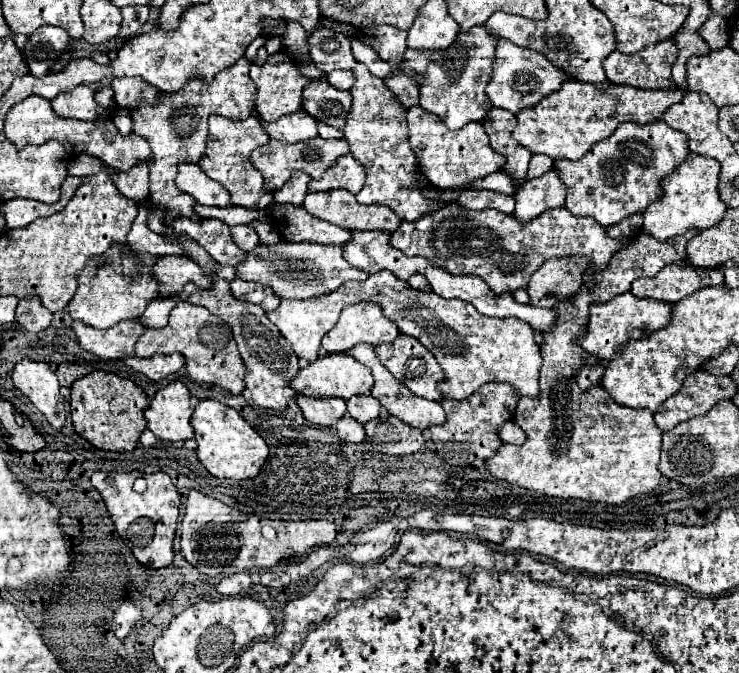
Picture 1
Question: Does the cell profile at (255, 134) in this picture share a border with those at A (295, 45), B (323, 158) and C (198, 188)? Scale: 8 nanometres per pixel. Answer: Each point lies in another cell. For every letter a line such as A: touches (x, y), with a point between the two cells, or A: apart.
A: apart
B: touches (258, 169)
C: touches (217, 182)

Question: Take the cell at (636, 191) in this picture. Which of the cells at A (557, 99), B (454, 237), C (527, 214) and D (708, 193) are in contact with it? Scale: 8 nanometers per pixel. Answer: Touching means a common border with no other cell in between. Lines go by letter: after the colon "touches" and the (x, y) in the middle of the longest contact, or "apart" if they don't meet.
A: touches (606, 137)
B: touches (585, 215)
C: touches (564, 184)
D: touches (662, 184)

